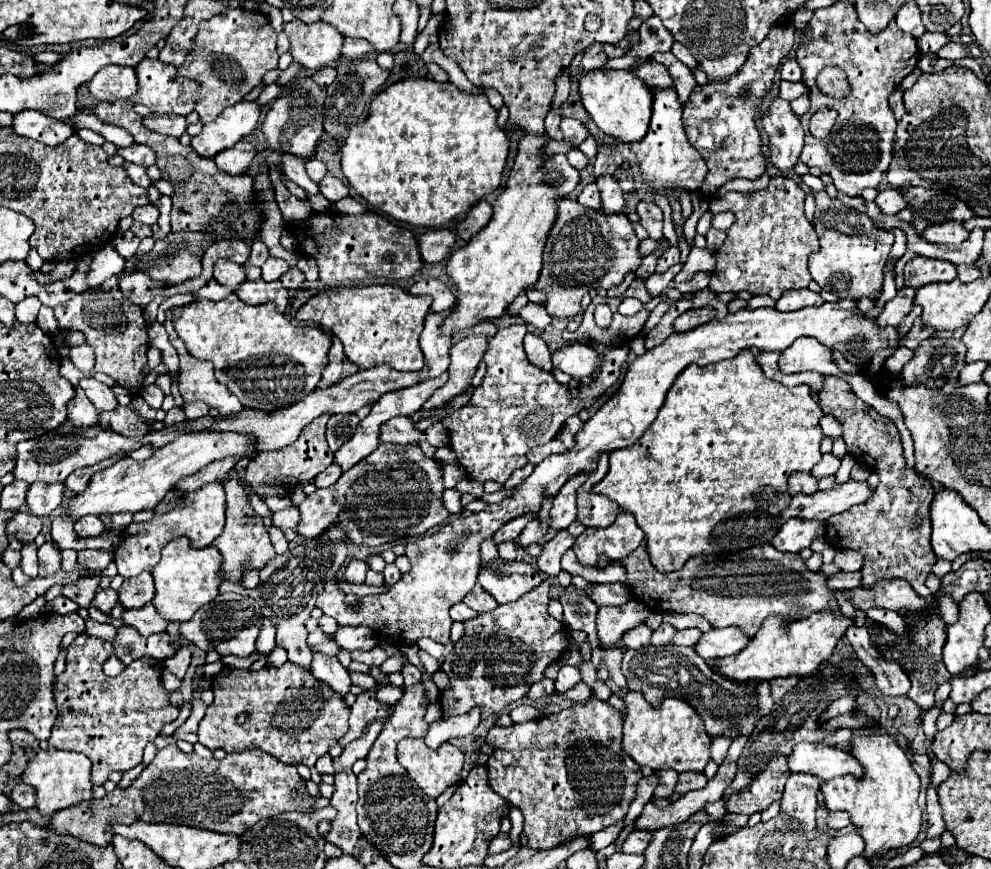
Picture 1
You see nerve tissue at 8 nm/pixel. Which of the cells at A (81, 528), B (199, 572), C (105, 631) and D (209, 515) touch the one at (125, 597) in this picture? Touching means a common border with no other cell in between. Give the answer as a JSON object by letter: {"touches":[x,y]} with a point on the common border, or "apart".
{"A":"apart","B":{"touches":[154,585]},"C":"apart","D":{"touches":[137,574]}}

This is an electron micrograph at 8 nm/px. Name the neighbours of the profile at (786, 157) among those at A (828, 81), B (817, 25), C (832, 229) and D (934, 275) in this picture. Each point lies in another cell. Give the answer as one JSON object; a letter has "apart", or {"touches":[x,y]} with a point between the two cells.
{"A":"apart","B":{"touches":[804,137]},"C":"apart","D":"apart"}

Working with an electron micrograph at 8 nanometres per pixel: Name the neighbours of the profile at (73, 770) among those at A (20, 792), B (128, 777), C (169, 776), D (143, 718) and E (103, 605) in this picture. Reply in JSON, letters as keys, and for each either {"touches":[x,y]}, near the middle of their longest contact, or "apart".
{"A":{"touches":[33,787]},"B":"apart","C":{"touches":[72,805]},"D":{"touches":[81,753]},"E":"apart"}

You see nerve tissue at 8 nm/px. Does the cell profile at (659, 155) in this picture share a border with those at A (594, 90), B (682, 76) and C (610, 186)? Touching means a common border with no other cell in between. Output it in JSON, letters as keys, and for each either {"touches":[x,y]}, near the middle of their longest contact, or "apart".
{"A":{"touches":[650,118]},"B":{"touches":[677,96]},"C":"apart"}

